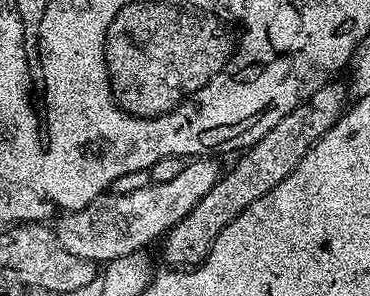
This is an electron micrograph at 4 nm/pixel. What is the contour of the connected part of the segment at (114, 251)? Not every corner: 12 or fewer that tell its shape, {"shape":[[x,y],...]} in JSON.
{"shape":[[191,159],[172,180],[105,192],[55,235],[97,264],[168,233],[224,172]]}

